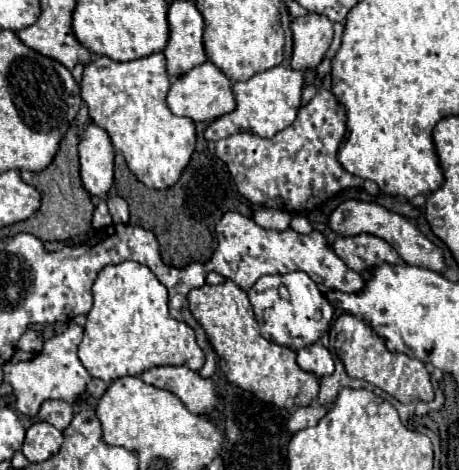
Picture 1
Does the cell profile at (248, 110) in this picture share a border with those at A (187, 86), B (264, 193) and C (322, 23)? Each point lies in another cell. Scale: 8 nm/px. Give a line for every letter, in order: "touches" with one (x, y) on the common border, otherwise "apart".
A: touches (227, 112)
B: touches (255, 132)
C: touches (293, 68)

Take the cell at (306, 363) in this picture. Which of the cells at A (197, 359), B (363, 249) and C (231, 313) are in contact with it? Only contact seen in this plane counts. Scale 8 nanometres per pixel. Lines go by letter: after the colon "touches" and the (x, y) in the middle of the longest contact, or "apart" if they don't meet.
A: apart
B: apart
C: touches (303, 369)

